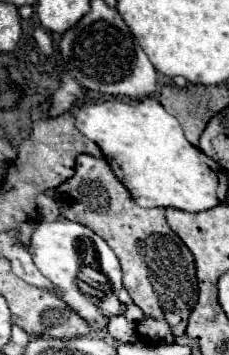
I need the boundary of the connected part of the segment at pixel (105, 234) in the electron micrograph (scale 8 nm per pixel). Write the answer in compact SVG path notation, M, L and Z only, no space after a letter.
M77 156L77 172L55 190L61 216L99 234L117 254L123 268L123 288L131 300L153 318L165 318L175 336L185 334L189 314L197 302L195 264L189 248L165 220L165 208L141 208L117 180L105 158Z

